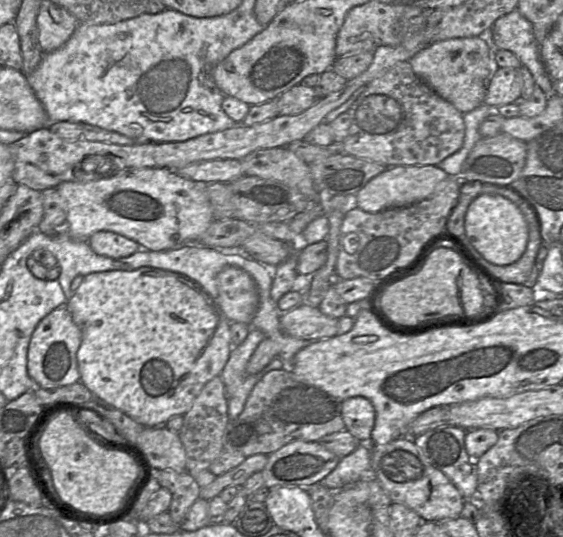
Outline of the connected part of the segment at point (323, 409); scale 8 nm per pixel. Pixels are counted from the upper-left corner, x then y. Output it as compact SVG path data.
M282 369L271 370L266 373L253 387L245 402L244 408L242 412L238 415L238 417L234 420L228 421L228 425L224 434L224 451L230 453L239 453L245 457L256 454L265 454L269 456L273 452L277 451L278 449L292 441L319 442L319 440L326 435L346 430L345 423L341 415L341 402L342 401L330 396L326 392L298 380L298 378L292 373L292 371Z

